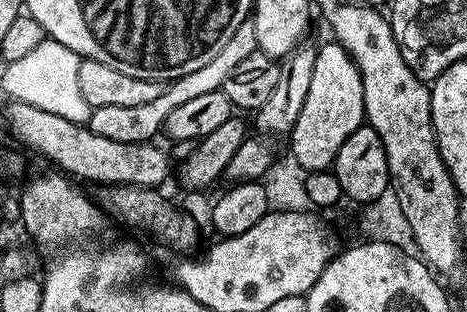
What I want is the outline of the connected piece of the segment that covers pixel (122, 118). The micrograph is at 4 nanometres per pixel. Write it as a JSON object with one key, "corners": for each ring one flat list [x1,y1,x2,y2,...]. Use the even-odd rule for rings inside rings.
{"corners":[[247,21,237,30,235,37,231,37,231,41,227,41,227,45,223,45,223,49,219,49,219,53,215,53,215,57,211,57,207,65,203,65,203,69,195,69,183,77,172,80,165,86,163,93,159,93,159,97,154,97,152,101,147,101,144,105,103,105,92,108,87,125,95,133,99,133,99,137,111,137,111,141,150,142,154,138,153,134,164,128,167,117,171,117,172,111,178,105,184,105,185,102,193,100,194,97,200,97,203,93,215,93,222,90,227,73,231,73,231,69,235,69,239,61,251,57,251,53,255,50,258,50,258,45,253,37,253,24]]}

